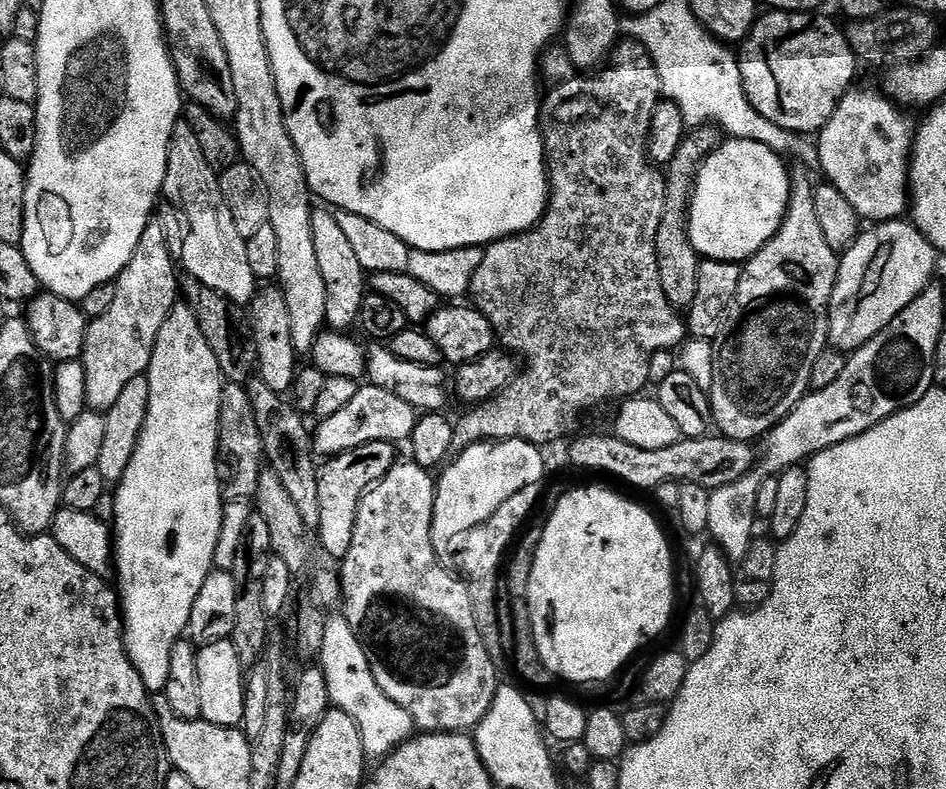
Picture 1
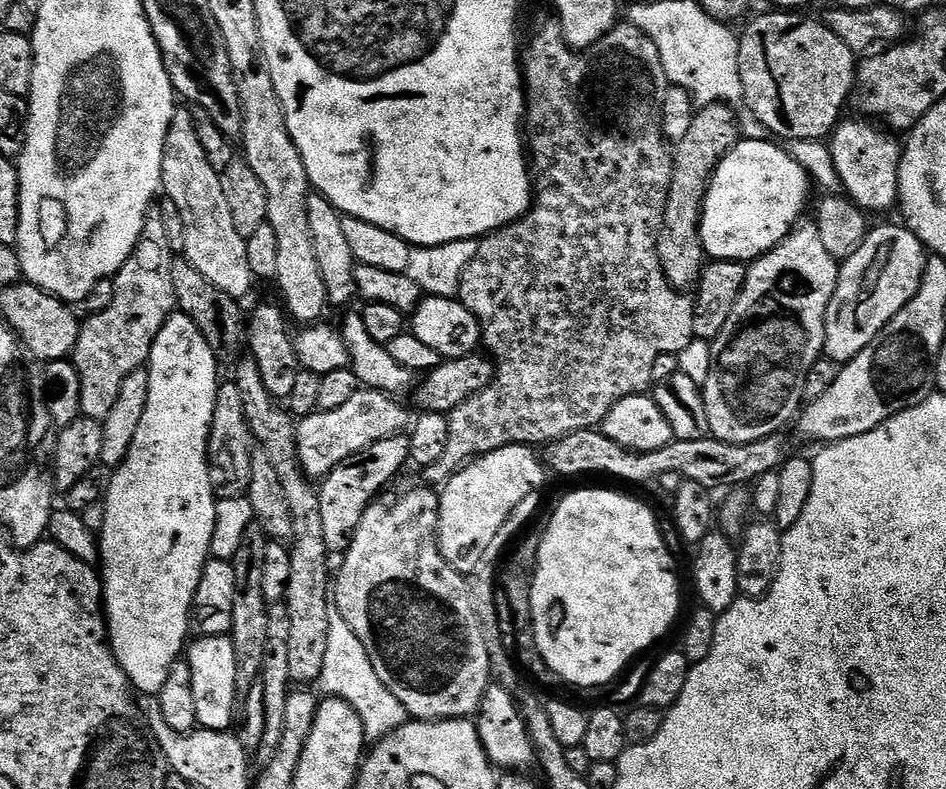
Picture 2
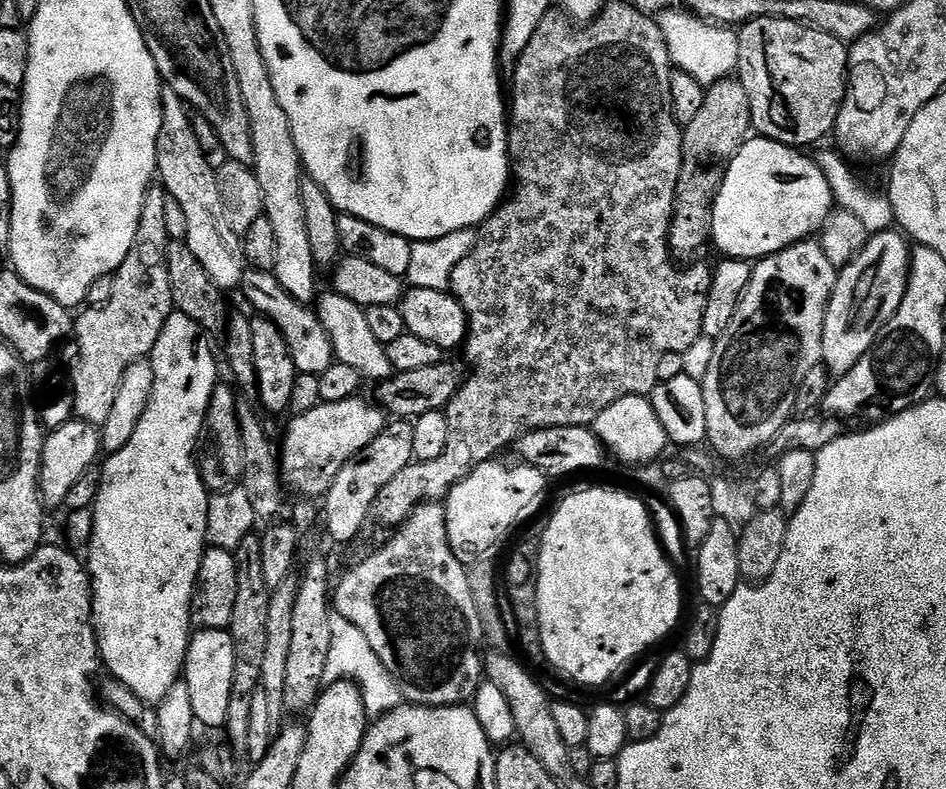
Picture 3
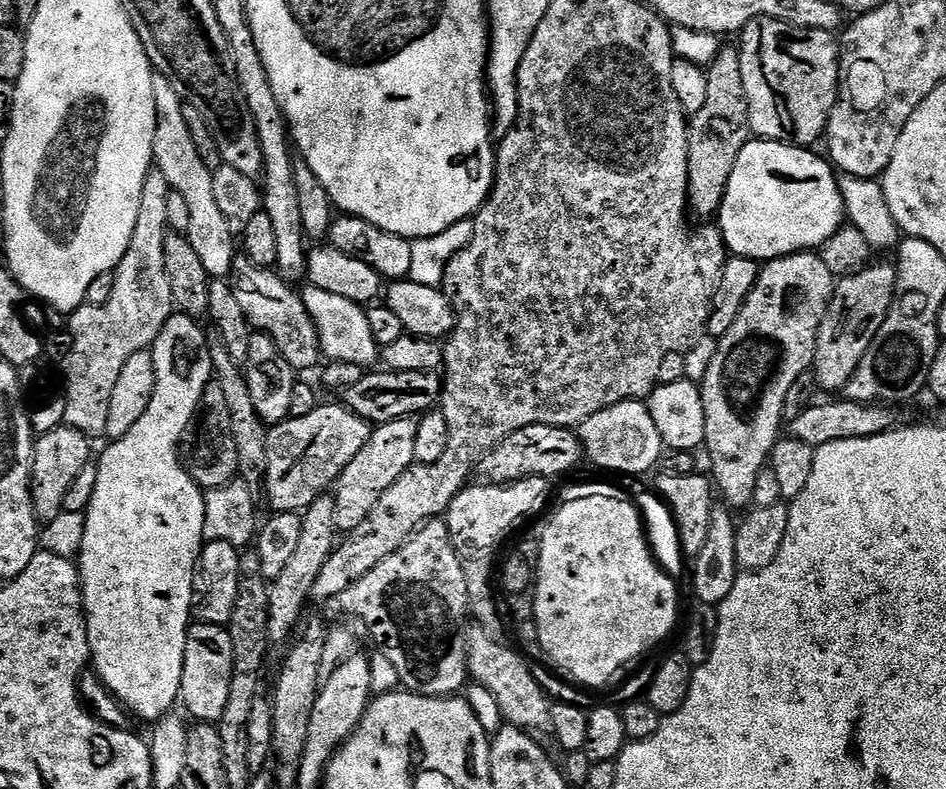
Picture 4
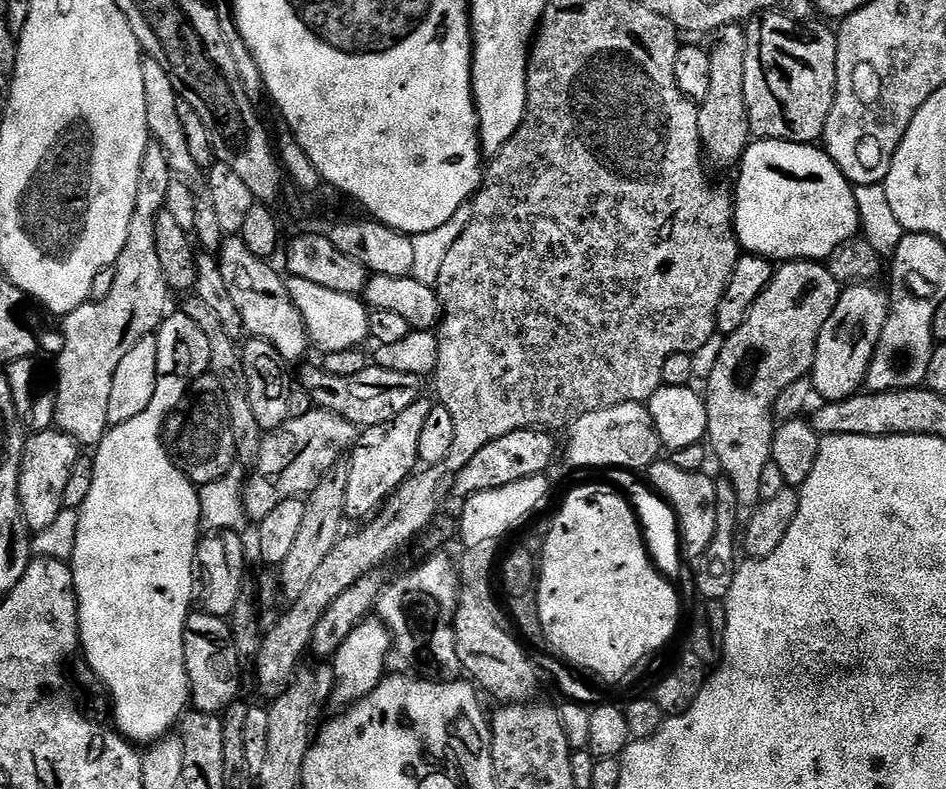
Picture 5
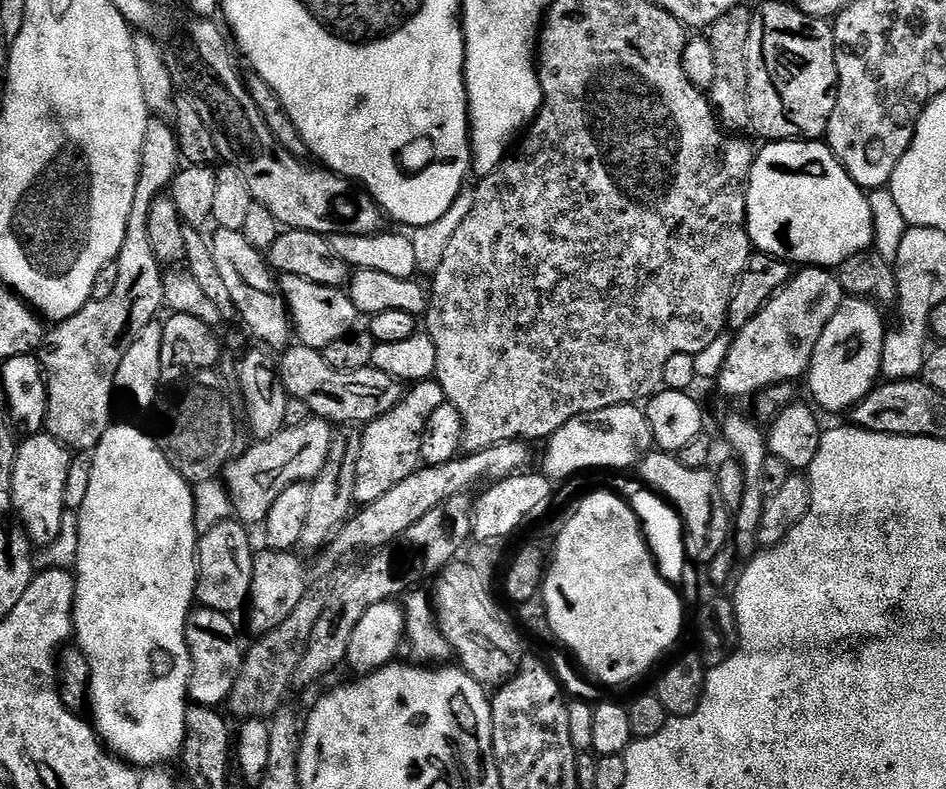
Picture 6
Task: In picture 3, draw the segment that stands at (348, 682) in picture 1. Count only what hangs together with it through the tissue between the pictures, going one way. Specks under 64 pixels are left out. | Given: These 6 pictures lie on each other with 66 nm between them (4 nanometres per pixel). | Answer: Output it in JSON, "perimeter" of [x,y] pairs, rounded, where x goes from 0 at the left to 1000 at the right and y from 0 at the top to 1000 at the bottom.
{"perimeter":[[[354,773],[349,781],[349,800],[352,809],[349,812],[348,837],[345,838],[342,867],[355,867],[364,861],[376,866],[384,880],[384,892],[393,910],[401,910],[412,900],[422,897],[427,890],[426,872],[420,866],[419,858],[405,844],[387,806]]]}

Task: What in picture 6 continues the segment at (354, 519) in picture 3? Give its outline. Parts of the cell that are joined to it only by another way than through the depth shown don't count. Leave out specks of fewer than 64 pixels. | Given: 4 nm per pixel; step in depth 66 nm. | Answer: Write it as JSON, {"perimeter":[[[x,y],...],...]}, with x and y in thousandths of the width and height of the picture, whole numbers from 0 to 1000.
{"perimeter":[[[459,479],[434,488],[427,502],[404,530],[393,532],[383,542],[383,570],[378,570],[378,596],[374,601],[374,631],[384,641],[400,636],[408,621],[416,621],[421,611],[429,611],[433,601],[446,592],[444,572],[450,535],[455,535],[459,520],[470,512],[467,489]]]}

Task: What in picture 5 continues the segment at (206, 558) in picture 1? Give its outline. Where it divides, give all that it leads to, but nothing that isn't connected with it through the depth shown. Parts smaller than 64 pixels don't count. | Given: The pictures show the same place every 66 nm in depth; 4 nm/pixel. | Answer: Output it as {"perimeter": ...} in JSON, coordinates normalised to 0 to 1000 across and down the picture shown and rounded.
{"perimeter":[[[192,393],[183,394],[174,404],[164,422],[164,428],[167,433],[167,484],[163,494],[163,504],[159,504],[159,515],[154,515],[154,520],[150,520],[150,525],[146,525],[146,530],[137,530],[137,535],[129,535],[115,541],[114,549],[110,551],[108,560],[100,569],[101,578],[99,577],[97,583],[99,616],[95,616],[95,631],[91,631],[88,644],[84,645],[85,660],[81,669],[81,687],[74,708],[76,731],[80,744],[80,762],[82,763],[85,821],[87,823],[88,835],[92,837],[93,843],[100,849],[103,862],[106,863],[111,878],[116,883],[116,892],[121,899],[121,918],[122,913],[124,918],[122,918],[122,921],[136,939],[147,940],[149,944],[152,942],[152,946],[174,937],[187,921],[190,909],[195,906],[201,892],[199,850],[197,849],[197,834],[195,833],[195,795],[205,771],[205,767],[203,767],[203,749],[206,748],[207,740],[209,745],[207,697],[214,683],[211,626],[208,615],[204,613],[187,593],[186,584],[182,582],[179,574],[178,564],[173,561],[171,549],[175,541],[178,529],[196,511],[201,493],[222,468],[222,433],[218,428],[218,423],[214,423],[209,408],[197,403],[197,398]]]}

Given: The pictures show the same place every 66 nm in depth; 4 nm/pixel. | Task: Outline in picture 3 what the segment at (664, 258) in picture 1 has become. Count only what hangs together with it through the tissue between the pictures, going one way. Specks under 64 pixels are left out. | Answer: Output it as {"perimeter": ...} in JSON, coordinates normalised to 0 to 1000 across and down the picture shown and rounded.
{"perimeter":[[[768,99],[745,115],[742,139],[722,163],[723,199],[717,228],[715,256],[706,293],[706,317],[716,336],[726,337],[741,328],[740,318],[749,313],[753,297],[753,262],[765,229],[765,217],[796,166],[793,124],[780,99]]]}

